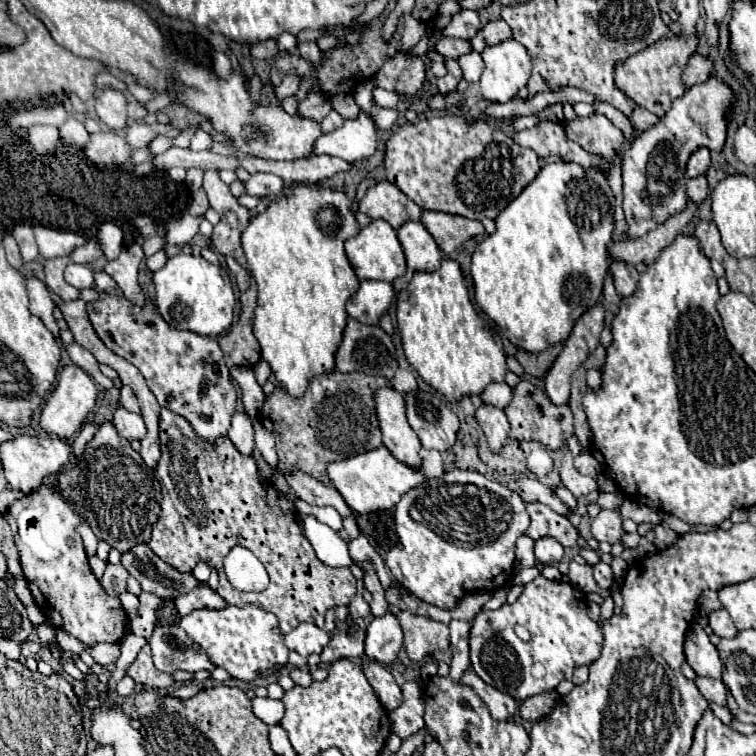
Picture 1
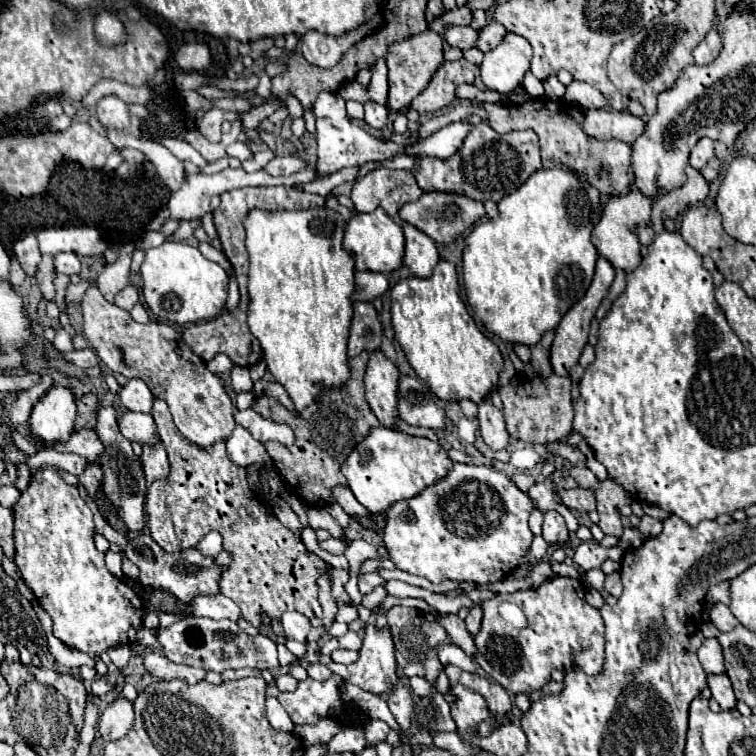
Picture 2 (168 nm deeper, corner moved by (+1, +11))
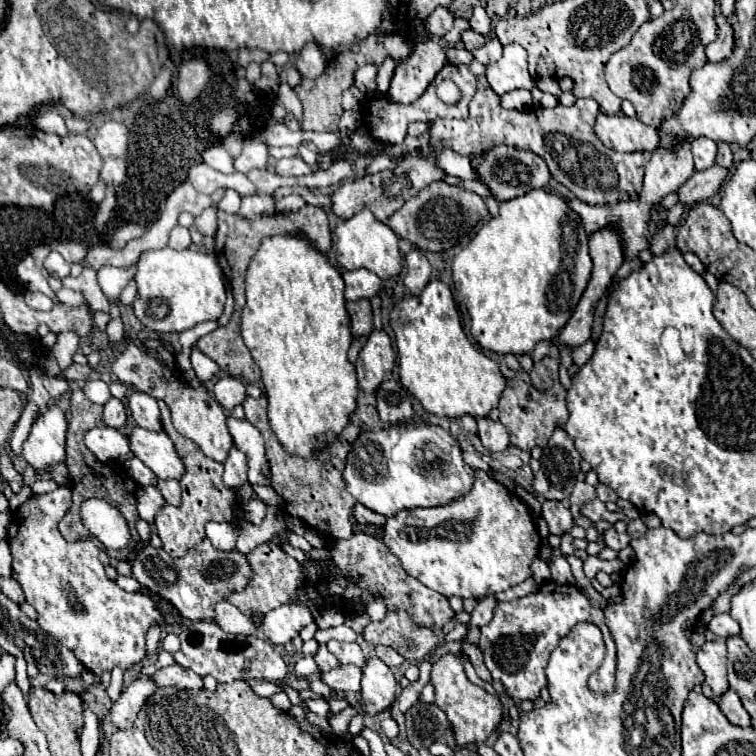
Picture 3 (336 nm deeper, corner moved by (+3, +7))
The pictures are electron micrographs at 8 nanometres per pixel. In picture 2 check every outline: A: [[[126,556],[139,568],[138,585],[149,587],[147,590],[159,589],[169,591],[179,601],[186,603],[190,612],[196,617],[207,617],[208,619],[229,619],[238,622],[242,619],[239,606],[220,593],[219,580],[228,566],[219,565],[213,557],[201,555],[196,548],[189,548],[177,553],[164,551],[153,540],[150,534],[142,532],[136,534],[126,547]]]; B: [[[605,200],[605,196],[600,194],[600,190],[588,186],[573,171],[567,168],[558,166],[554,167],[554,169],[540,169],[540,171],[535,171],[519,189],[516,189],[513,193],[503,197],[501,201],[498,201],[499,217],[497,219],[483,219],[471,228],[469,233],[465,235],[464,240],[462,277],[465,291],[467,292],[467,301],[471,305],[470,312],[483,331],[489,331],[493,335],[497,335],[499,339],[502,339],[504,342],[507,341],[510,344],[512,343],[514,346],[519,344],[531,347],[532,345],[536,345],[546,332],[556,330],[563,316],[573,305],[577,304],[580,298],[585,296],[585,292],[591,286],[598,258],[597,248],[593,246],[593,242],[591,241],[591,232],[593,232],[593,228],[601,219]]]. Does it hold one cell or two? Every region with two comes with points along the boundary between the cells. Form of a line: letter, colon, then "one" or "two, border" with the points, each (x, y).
A: two, border (219, 592), (196, 596), (188, 606)
B: one

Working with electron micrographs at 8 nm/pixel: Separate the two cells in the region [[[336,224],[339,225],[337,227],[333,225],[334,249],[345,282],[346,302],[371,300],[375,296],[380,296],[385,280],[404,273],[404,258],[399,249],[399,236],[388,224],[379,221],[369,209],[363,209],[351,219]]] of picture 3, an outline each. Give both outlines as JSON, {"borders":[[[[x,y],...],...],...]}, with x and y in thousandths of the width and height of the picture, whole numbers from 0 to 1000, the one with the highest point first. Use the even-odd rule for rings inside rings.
{"borders":[[[[480,276],[464,290],[448,292],[440,298],[442,329],[450,357],[471,358],[487,356],[496,361],[505,373],[534,361],[534,341],[528,329],[528,312],[513,296],[501,292],[492,279]]],[[[487,356],[452,357],[452,365],[456,373],[458,399],[475,398],[475,396],[491,397],[496,392],[503,392],[505,386],[505,369]]]]}

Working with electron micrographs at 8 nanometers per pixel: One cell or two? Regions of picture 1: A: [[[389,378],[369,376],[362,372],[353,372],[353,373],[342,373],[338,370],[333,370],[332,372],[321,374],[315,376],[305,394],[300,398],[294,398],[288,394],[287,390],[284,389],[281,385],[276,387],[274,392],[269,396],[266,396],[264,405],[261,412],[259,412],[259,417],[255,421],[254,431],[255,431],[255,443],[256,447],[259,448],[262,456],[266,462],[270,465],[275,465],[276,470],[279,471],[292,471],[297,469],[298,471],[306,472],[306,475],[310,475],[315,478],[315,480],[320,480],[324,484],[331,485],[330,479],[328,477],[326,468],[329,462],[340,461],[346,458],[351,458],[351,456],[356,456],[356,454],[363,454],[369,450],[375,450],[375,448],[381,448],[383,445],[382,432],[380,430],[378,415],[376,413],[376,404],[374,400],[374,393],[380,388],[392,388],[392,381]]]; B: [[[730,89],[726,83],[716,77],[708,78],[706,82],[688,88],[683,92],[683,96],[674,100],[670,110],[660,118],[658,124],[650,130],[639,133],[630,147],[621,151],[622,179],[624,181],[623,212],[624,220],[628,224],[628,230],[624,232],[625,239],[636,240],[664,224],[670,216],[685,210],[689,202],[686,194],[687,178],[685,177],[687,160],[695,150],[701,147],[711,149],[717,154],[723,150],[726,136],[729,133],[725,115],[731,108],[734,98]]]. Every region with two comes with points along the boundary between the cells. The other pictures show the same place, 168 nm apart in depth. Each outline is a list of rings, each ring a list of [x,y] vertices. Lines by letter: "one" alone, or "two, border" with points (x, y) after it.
A: two, border (257, 420), (272, 432), (276, 451), (276, 465)
B: one

